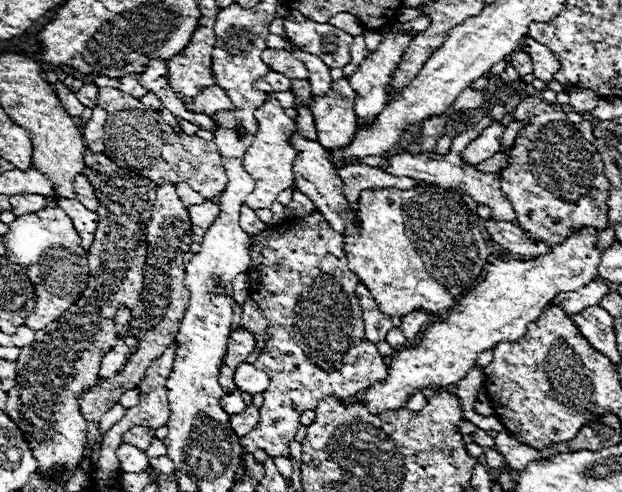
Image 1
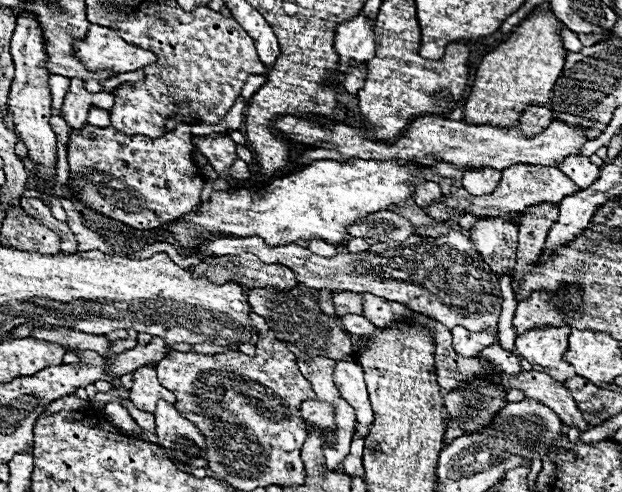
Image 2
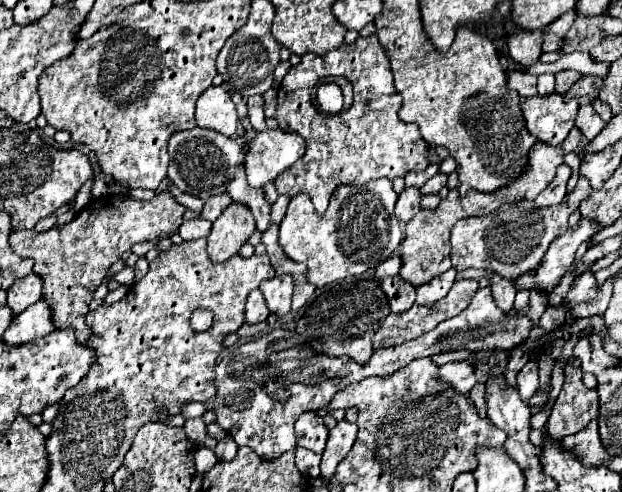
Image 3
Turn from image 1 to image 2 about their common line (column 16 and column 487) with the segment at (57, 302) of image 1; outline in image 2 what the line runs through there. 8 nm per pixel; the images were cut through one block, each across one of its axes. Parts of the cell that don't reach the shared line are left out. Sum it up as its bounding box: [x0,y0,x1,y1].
[470,218,516,278]

